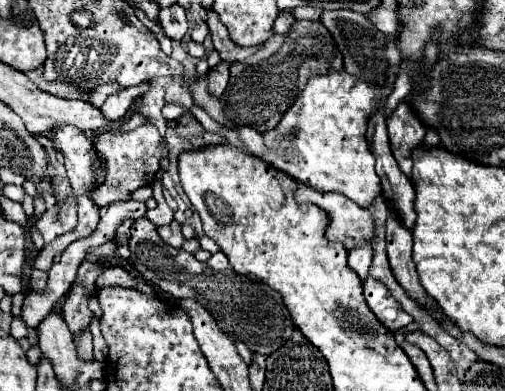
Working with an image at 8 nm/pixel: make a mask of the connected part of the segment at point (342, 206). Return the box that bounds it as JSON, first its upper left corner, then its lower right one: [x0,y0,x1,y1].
[295,181,373,249]

